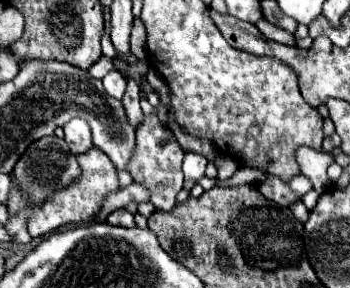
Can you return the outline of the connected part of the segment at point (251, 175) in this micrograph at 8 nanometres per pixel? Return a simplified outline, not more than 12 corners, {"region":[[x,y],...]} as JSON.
{"region":[[242,167],[220,185],[238,186],[258,181],[265,171]]}

